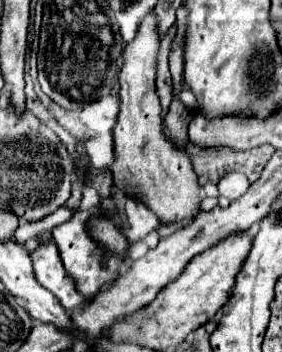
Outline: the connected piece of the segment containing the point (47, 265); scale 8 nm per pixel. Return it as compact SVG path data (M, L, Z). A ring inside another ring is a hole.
M45 241L45 243L37 245L35 249L29 251L29 255L31 255L33 267L35 267L37 281L45 289L49 289L67 311L85 303L85 297L81 293L77 293L75 283L63 269L57 245L53 241Z

